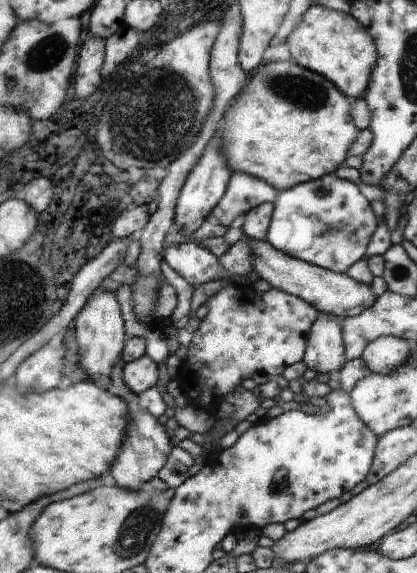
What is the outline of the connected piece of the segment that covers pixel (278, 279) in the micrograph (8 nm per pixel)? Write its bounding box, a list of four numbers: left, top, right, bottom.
[251,240,375,318]

